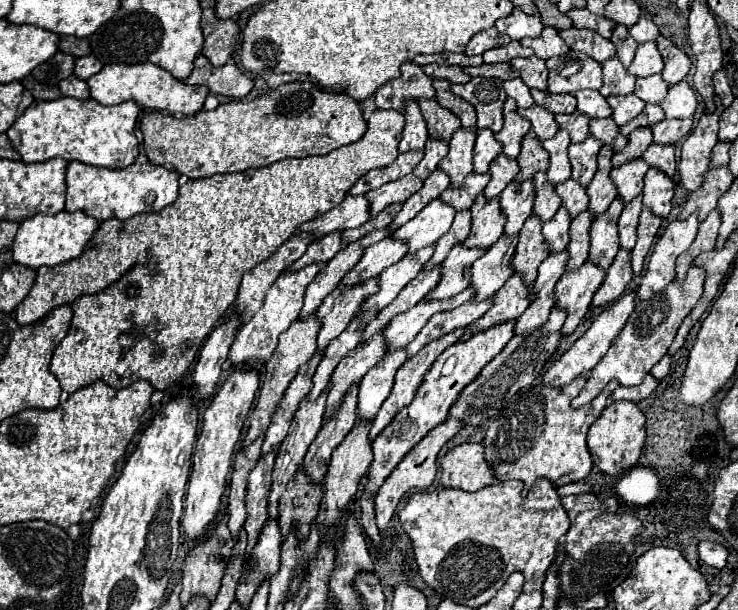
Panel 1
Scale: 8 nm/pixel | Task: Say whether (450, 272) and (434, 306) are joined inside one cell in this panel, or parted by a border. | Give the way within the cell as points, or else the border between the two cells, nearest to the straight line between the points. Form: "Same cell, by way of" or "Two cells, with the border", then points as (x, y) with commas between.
Two cells, with the border (424, 300), (434, 301), (450, 299), (451, 297), (454, 297), (455, 295), (461, 293), (461, 291), (464, 291), (465, 289), (469, 288)

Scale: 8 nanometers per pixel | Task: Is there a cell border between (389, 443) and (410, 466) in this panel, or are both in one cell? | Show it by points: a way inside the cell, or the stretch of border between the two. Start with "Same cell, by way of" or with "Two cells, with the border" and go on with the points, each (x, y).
Two cells, with the border (375, 508), (377, 491), (385, 482), (385, 479), (389, 477), (395, 470), (395, 467), (405, 458), (405, 455), (431, 429), (444, 422)

